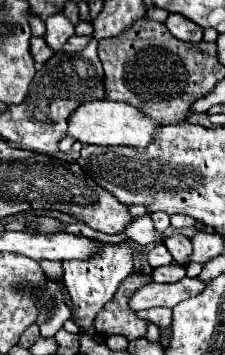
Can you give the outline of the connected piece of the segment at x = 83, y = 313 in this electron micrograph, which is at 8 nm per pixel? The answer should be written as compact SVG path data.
M101 242L101 252L93 258L63 260L63 280L65 280L65 286L69 288L71 300L75 304L77 322L83 326L83 330L81 330L83 334L87 334L91 338L95 336L95 328L93 328L95 314L103 308L105 302L109 302L113 298L121 280L127 278L131 272L133 272L133 250L127 242L121 242L121 244Z

